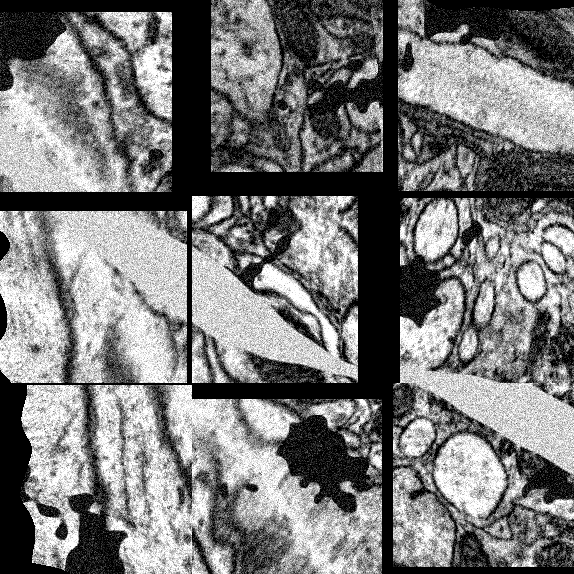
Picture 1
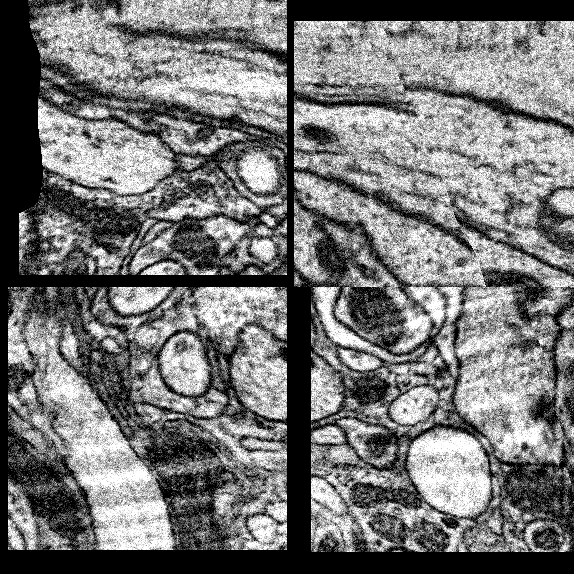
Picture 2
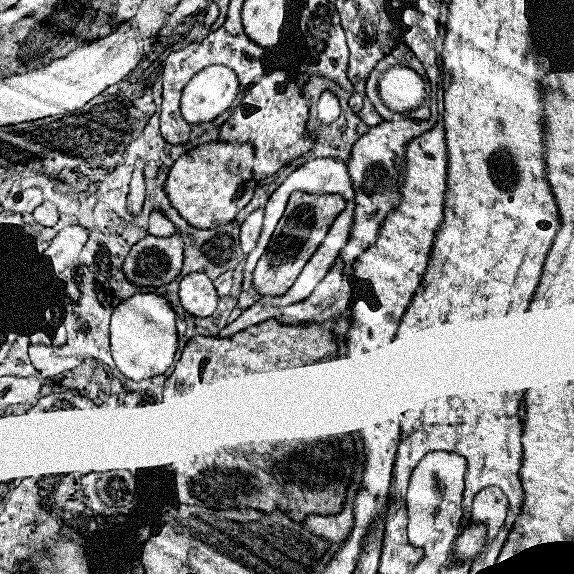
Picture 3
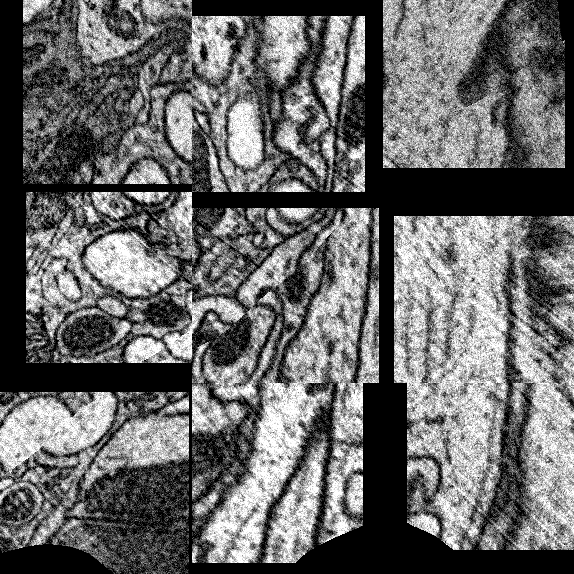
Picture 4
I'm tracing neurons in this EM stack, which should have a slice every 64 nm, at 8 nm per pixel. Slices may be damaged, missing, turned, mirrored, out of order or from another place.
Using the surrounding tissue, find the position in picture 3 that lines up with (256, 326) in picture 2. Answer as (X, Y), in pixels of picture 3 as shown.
(257, 146)

